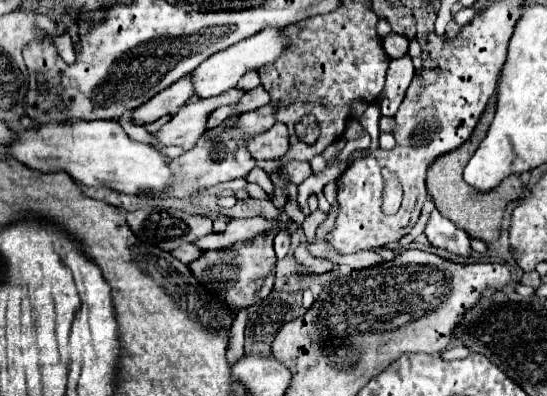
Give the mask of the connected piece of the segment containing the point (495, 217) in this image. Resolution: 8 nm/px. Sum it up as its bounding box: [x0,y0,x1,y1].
[426,94,522,242]

